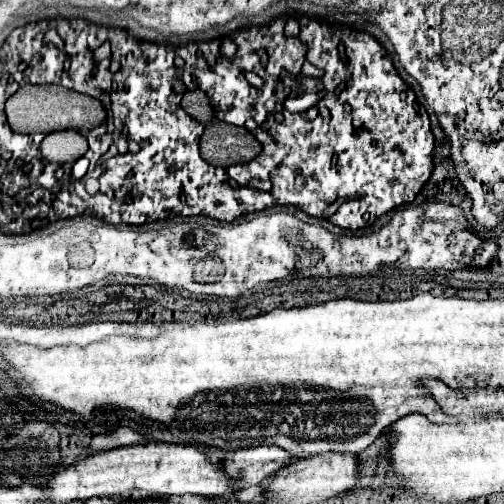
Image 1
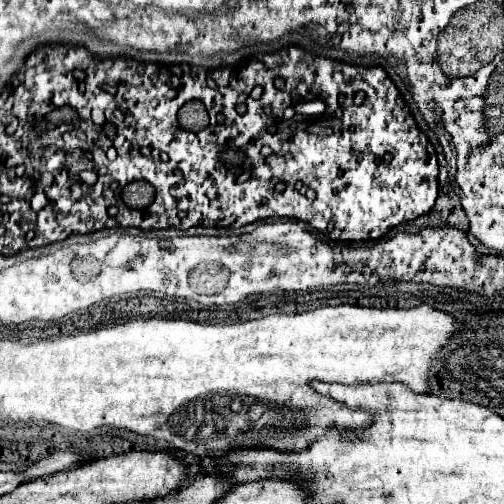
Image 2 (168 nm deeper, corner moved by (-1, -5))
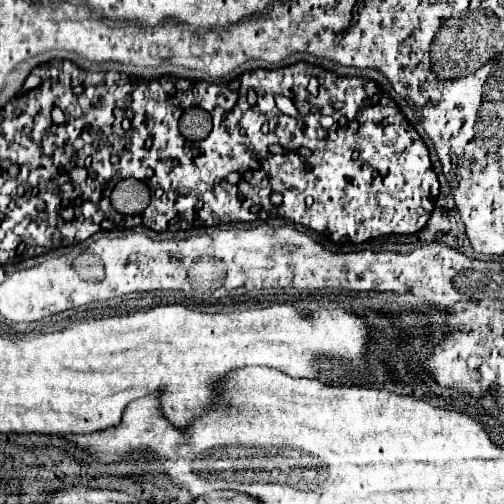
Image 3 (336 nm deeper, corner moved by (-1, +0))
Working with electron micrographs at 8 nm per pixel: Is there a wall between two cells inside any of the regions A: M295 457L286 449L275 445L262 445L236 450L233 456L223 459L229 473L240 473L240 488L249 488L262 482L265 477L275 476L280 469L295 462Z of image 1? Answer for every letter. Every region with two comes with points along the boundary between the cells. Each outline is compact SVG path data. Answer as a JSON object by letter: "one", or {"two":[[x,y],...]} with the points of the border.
{"A":"one"}

